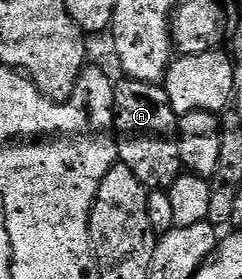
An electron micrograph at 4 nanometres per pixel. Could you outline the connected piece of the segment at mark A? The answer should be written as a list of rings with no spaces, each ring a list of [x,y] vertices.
[[[121,80],[116,85],[116,152],[119,164],[130,167],[134,175],[150,191],[167,191],[182,172],[180,164],[180,123],[174,107],[170,107],[170,99],[166,95],[163,84],[155,81]]]

